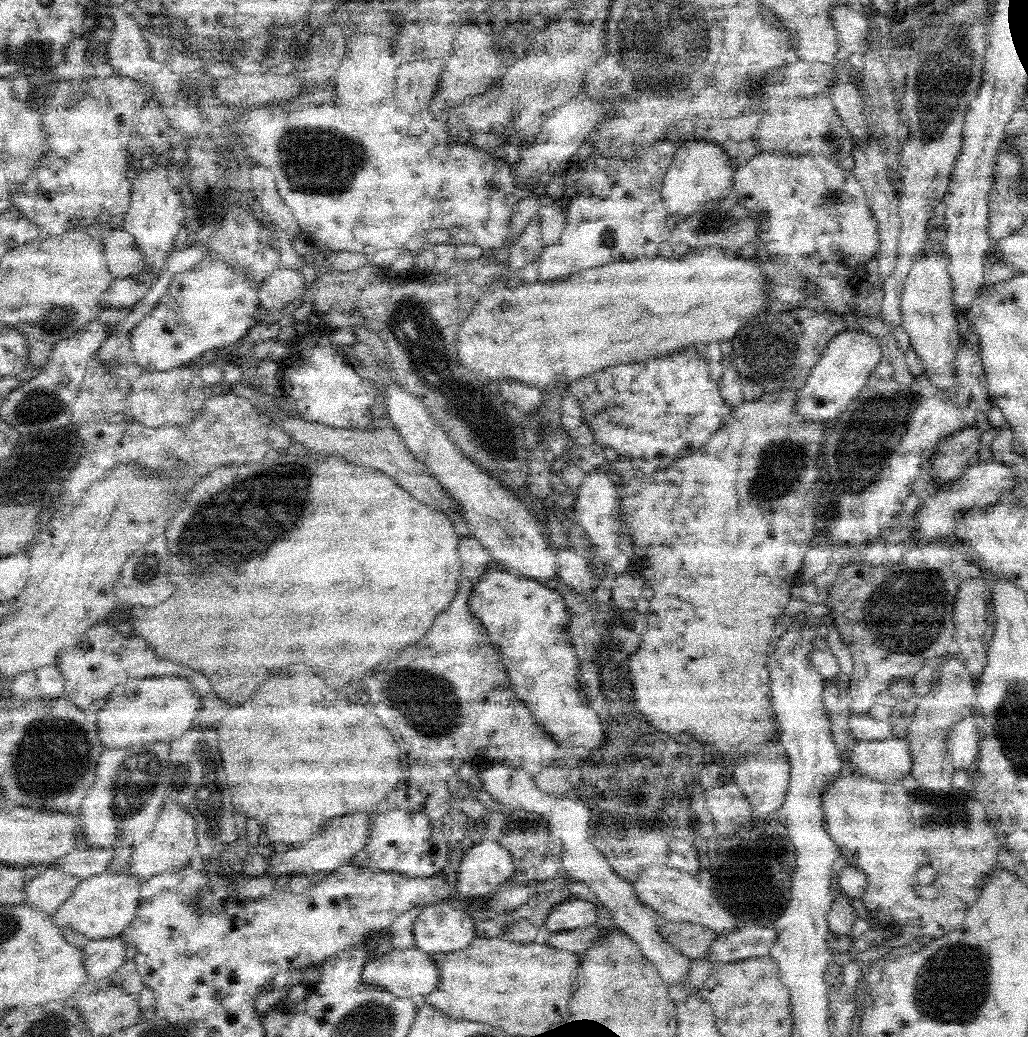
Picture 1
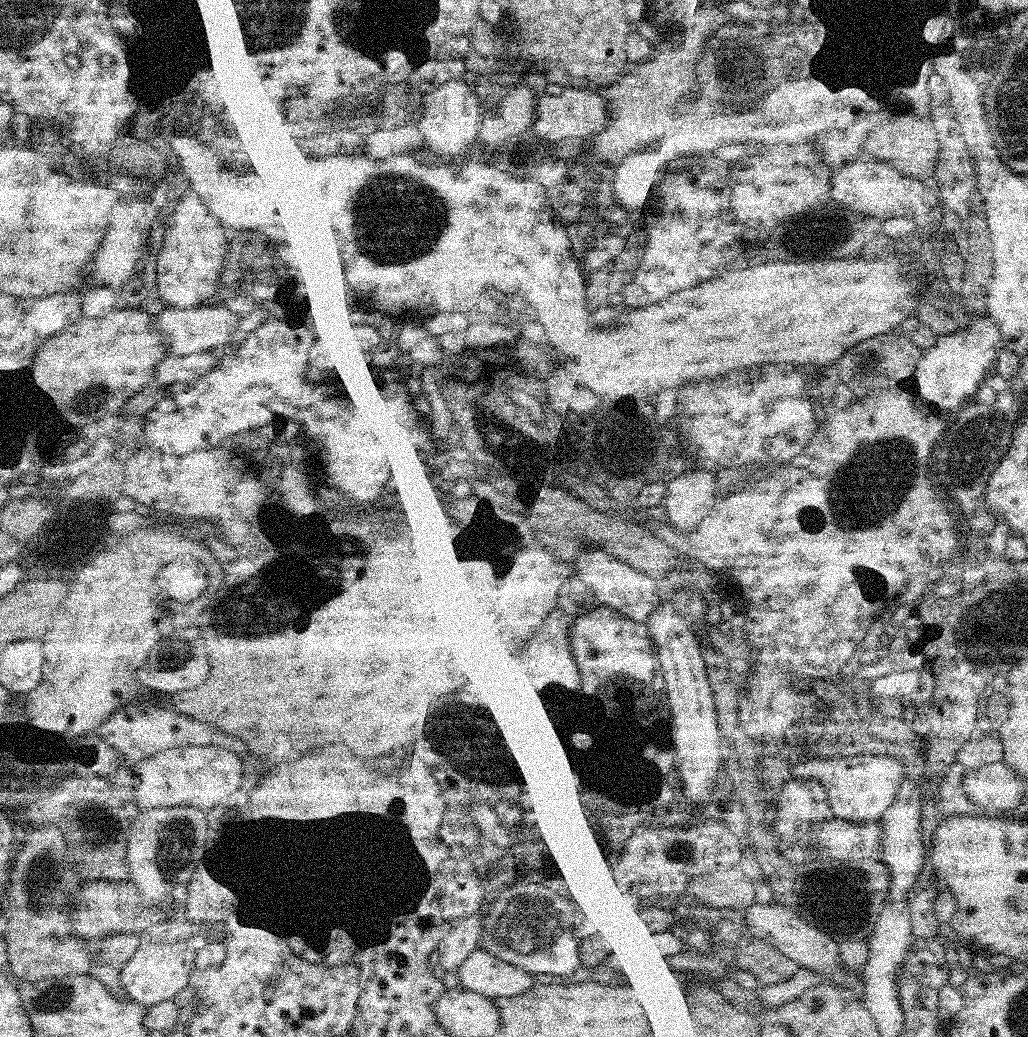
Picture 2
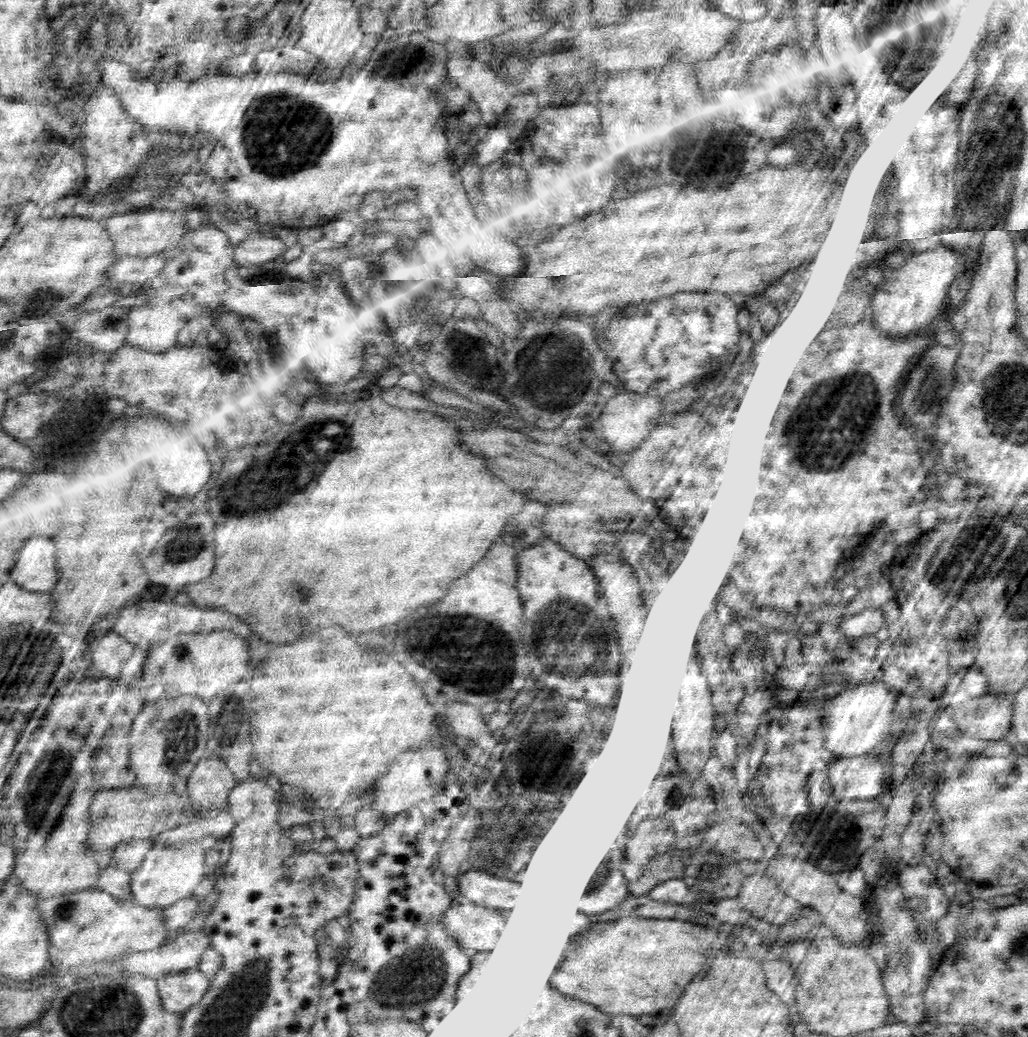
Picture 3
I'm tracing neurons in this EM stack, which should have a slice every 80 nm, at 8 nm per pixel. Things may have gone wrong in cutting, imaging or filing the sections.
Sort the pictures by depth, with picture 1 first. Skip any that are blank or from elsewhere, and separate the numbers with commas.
1, 2, 3

